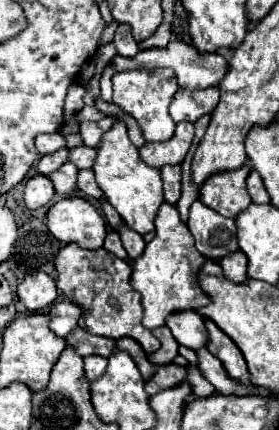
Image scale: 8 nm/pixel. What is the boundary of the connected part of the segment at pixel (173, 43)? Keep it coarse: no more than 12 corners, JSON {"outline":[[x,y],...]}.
{"outline":[[182,40],[166,48],[116,54],[112,70],[172,68],[180,88],[206,90],[222,82],[228,60],[198,54]]}

